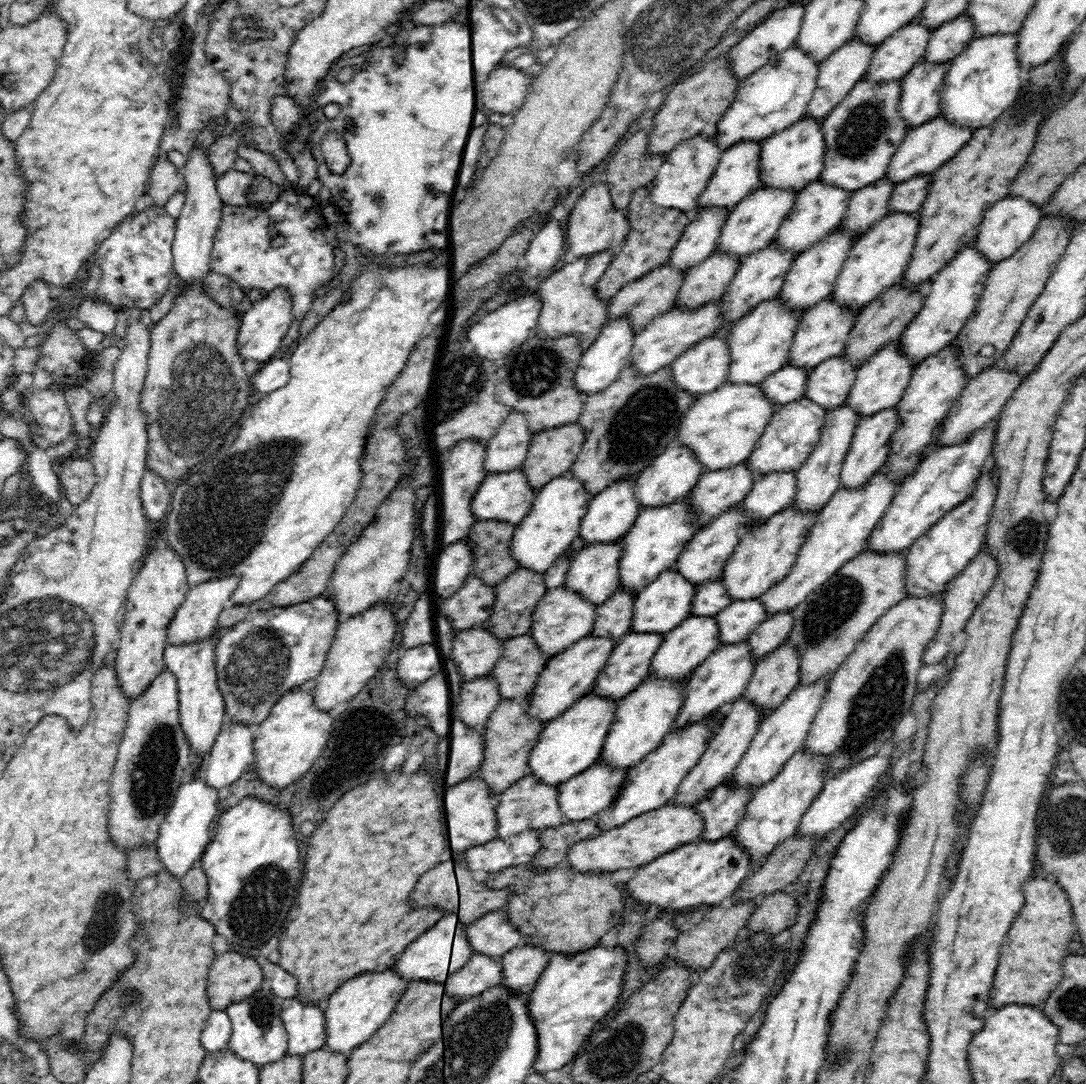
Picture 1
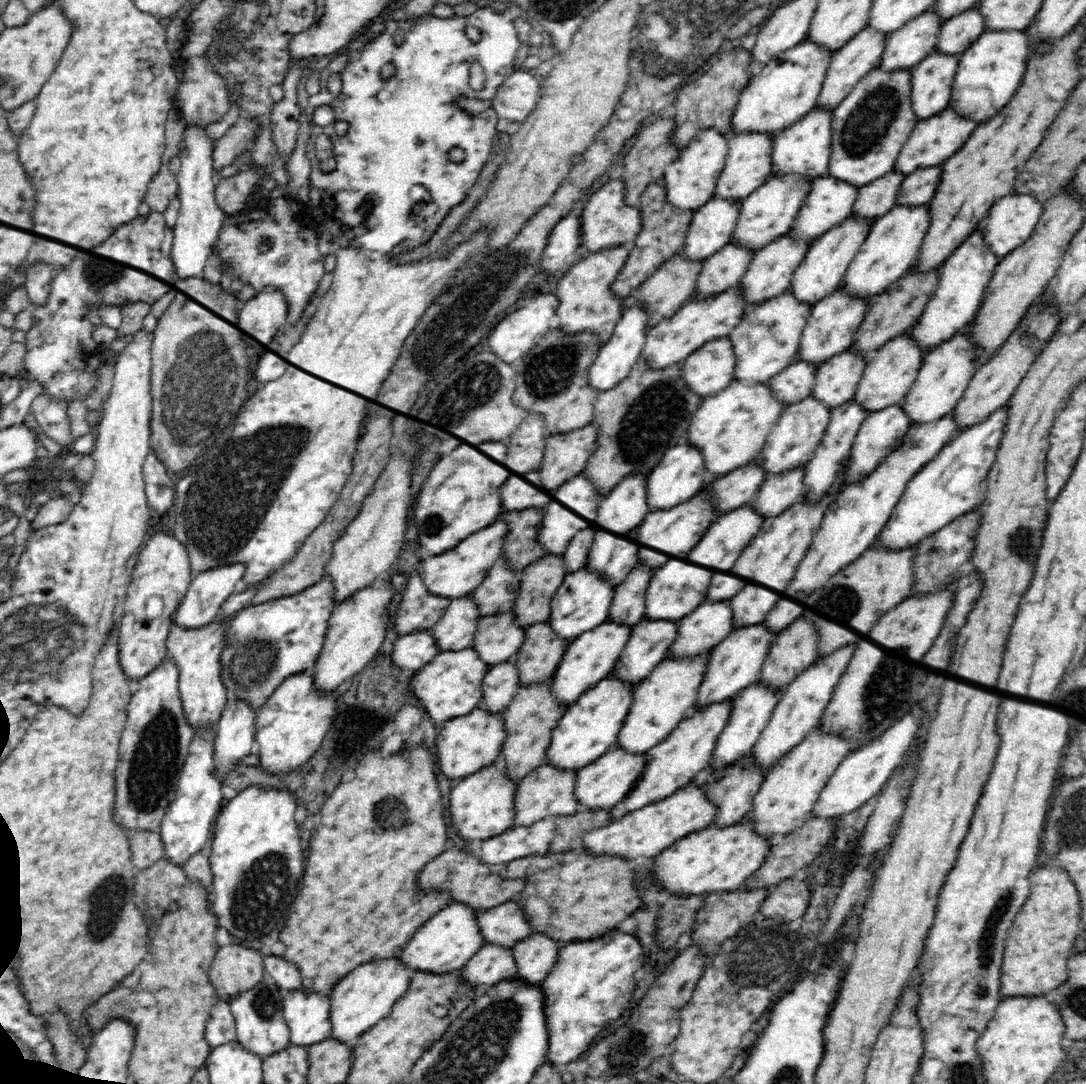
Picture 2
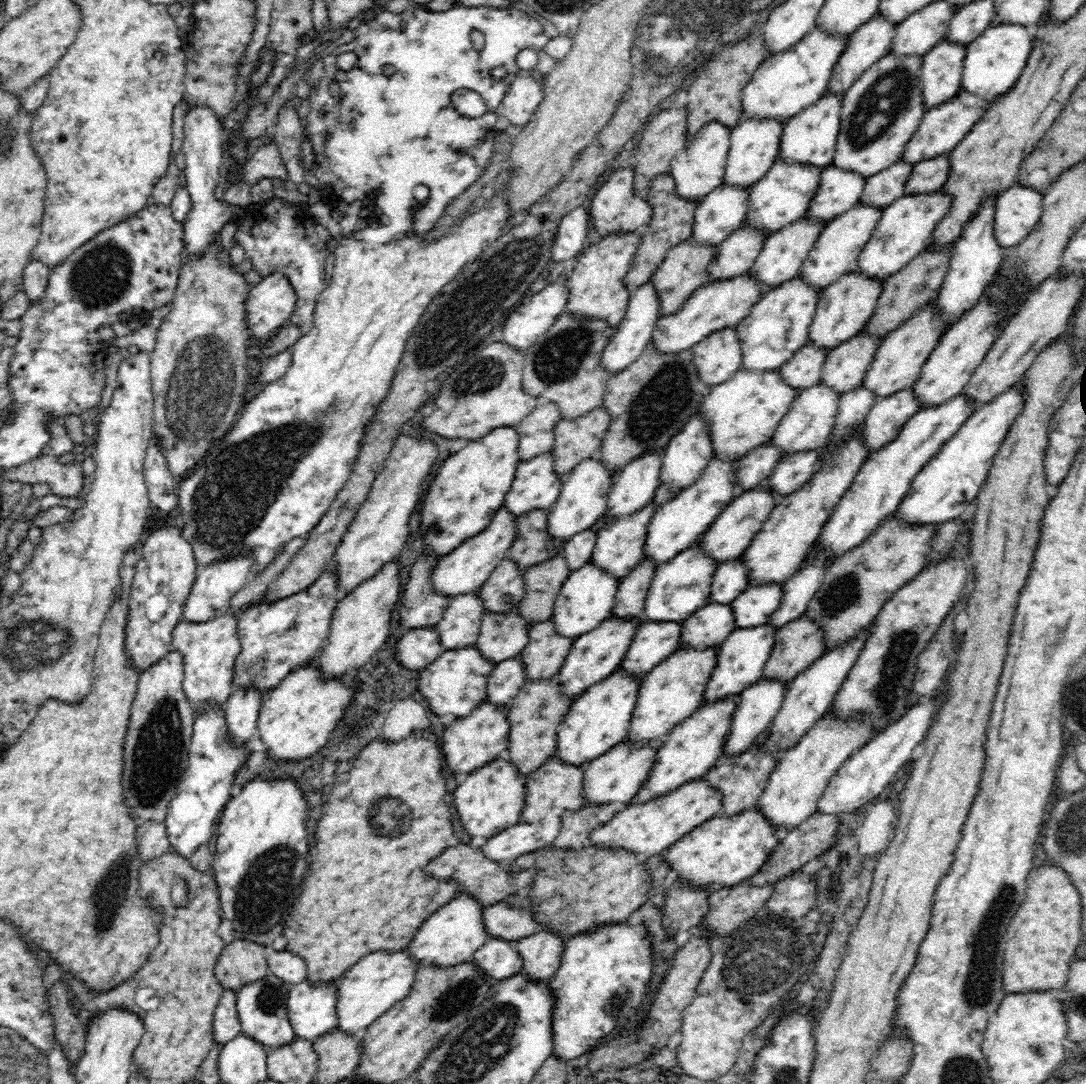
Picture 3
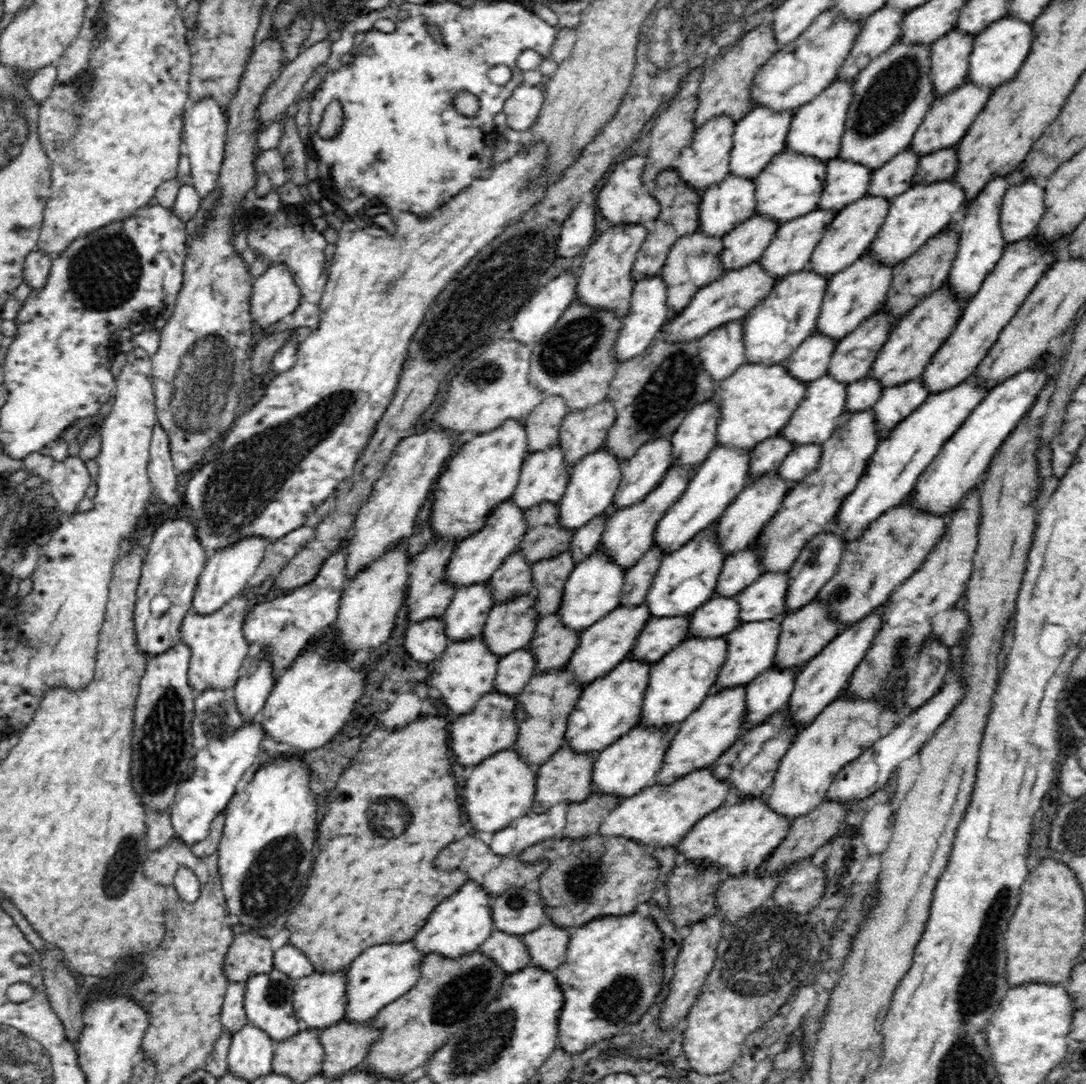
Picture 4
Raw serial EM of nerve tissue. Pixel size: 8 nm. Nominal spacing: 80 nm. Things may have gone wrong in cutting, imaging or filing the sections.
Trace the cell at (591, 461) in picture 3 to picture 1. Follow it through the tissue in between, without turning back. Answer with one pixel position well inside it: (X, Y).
(545, 534)

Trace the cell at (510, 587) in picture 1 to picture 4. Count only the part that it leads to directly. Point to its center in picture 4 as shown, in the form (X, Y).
(549, 577)

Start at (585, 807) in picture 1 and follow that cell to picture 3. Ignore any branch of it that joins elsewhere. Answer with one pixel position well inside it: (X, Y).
(617, 776)

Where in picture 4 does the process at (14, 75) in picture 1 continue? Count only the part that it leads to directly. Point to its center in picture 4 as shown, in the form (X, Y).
(36, 38)

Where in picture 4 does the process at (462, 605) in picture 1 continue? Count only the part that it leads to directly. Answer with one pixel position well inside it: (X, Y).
(513, 579)

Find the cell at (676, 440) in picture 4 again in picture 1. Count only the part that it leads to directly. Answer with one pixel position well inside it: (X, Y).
(670, 478)

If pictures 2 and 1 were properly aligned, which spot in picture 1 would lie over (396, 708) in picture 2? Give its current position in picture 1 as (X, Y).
(406, 712)

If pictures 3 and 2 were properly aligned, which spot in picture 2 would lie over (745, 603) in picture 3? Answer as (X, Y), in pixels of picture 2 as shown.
(750, 593)

